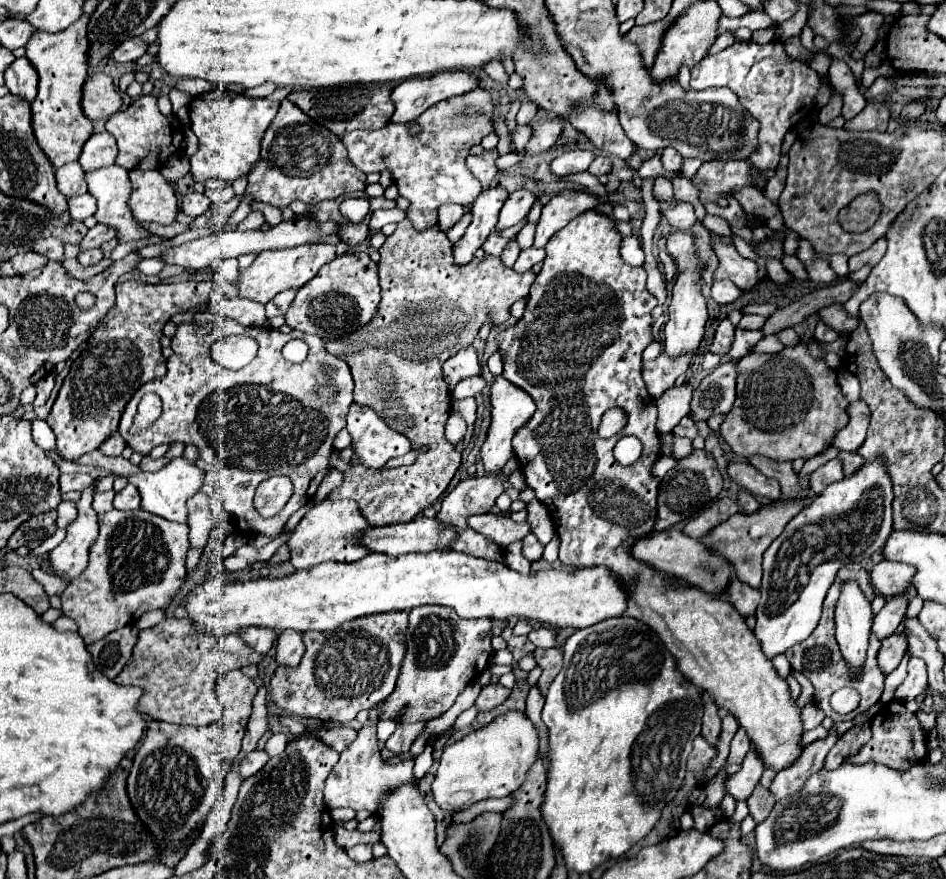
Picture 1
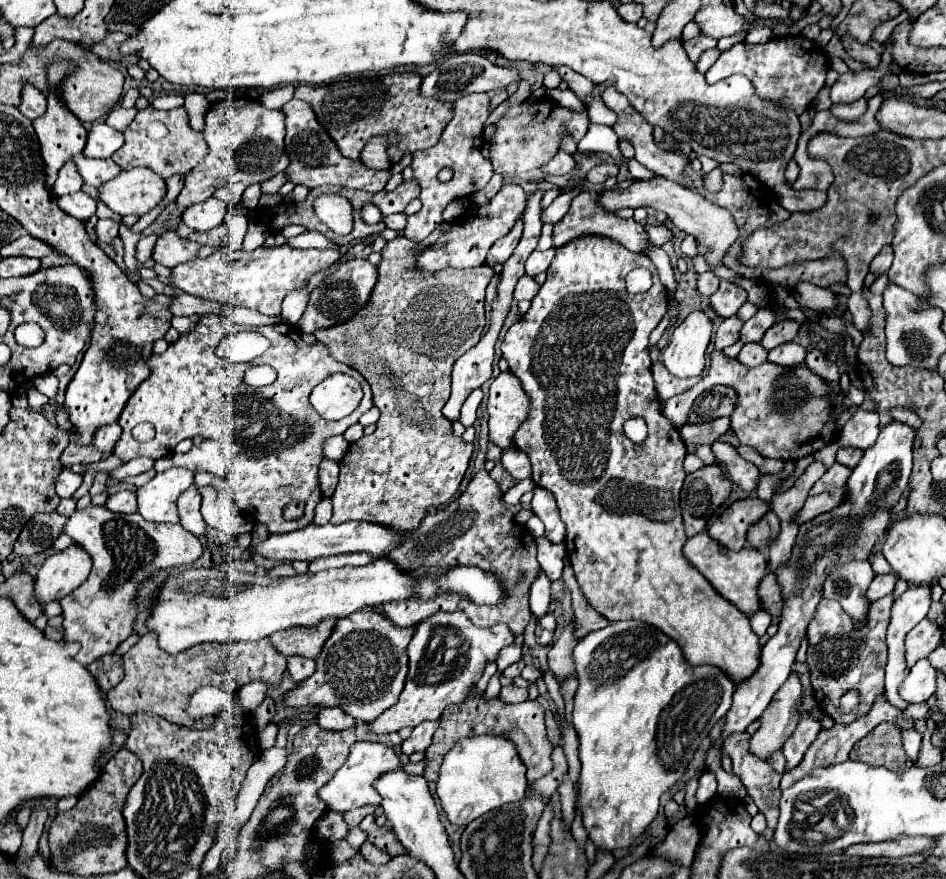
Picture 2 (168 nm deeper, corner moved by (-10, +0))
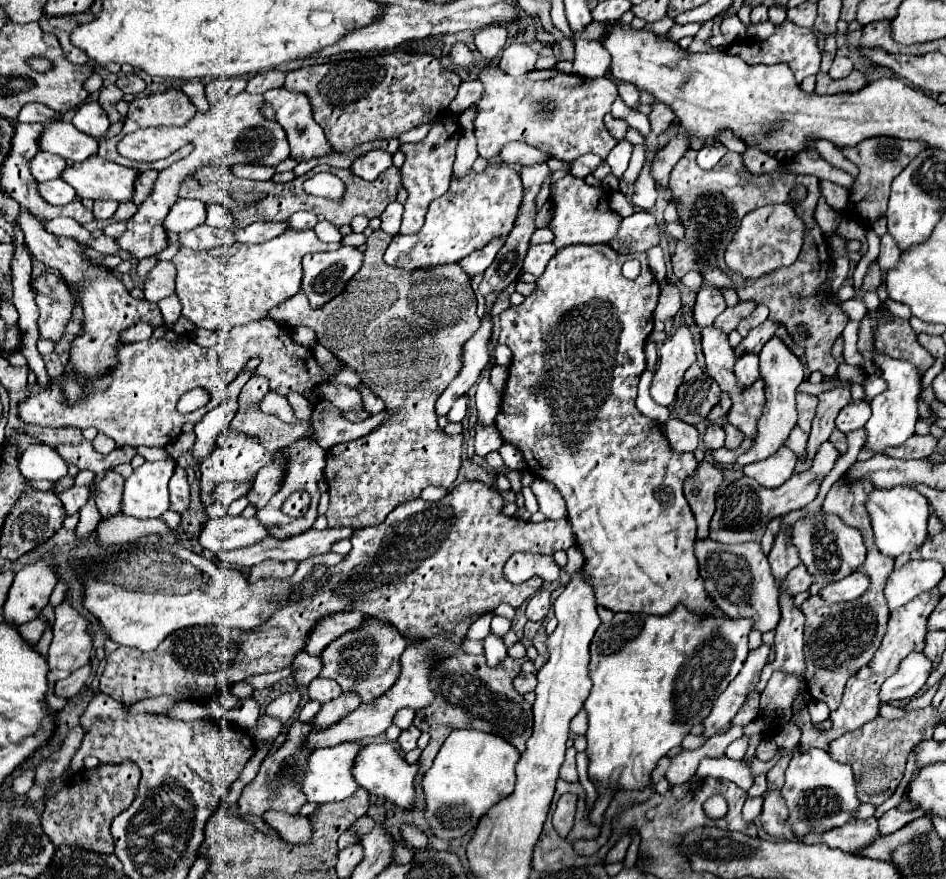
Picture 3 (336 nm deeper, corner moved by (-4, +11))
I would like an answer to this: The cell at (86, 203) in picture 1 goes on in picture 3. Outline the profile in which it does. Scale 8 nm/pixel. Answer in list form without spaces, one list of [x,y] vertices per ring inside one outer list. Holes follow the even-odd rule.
[[[48,180],[48,182],[38,182],[38,194],[54,206],[64,206],[76,200],[74,190],[64,182],[64,180]]]

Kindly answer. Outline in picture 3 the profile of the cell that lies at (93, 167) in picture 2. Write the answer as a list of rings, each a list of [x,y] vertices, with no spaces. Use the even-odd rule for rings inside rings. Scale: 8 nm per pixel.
[[[50,122],[44,126],[38,136],[38,146],[44,152],[58,154],[68,162],[82,162],[98,152],[98,142],[92,136],[86,136],[72,122]]]

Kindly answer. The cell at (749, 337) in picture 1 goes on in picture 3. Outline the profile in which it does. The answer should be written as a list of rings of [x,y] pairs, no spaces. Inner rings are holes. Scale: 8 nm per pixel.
[[[756,354],[742,356],[742,360],[736,362],[734,376],[736,376],[740,388],[750,388],[760,378],[760,372],[758,372],[758,356]]]

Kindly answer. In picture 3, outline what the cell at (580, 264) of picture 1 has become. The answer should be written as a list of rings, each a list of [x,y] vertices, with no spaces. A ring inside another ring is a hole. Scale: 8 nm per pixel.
[[[608,244],[562,248],[562,250],[558,250],[558,256],[554,256],[554,260],[550,260],[550,264],[546,266],[544,276],[536,280],[536,290],[520,306],[506,308],[500,314],[502,328],[500,328],[498,342],[506,344],[512,350],[512,362],[510,362],[508,380],[506,380],[506,386],[502,392],[500,412],[496,416],[496,426],[498,426],[504,442],[516,446],[522,452],[522,456],[528,464],[528,470],[536,478],[552,482],[560,490],[560,494],[564,496],[566,506],[568,506],[568,520],[572,522],[576,544],[586,558],[584,570],[586,570],[590,584],[596,588],[596,602],[598,604],[602,604],[604,608],[608,608],[612,612],[642,612],[642,614],[664,616],[664,614],[672,612],[676,604],[682,602],[690,610],[696,610],[702,614],[706,614],[706,612],[714,614],[714,612],[718,612],[718,608],[714,608],[714,604],[710,604],[710,598],[706,596],[704,582],[698,574],[698,564],[696,564],[696,556],[694,556],[696,522],[694,522],[692,510],[690,510],[690,506],[682,494],[682,486],[684,486],[686,478],[690,478],[696,472],[698,462],[696,462],[694,454],[672,452],[672,448],[666,444],[666,438],[664,438],[660,426],[654,420],[648,420],[646,416],[642,416],[638,412],[638,408],[634,406],[636,392],[638,392],[638,380],[646,368],[644,344],[646,344],[646,338],[650,336],[650,332],[654,330],[652,312],[656,308],[660,290],[658,290],[658,282],[654,280],[650,268],[648,268],[646,252],[639,253],[638,260],[641,263],[641,272],[636,280],[626,280],[620,272],[626,258],[628,256],[614,252]]]

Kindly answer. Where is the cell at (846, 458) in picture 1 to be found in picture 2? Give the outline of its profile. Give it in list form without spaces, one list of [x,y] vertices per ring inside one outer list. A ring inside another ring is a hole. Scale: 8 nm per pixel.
[[[838,449],[836,461],[846,465],[846,467],[850,467],[850,469],[854,469],[862,455],[864,455],[864,451],[860,451],[860,449]]]

